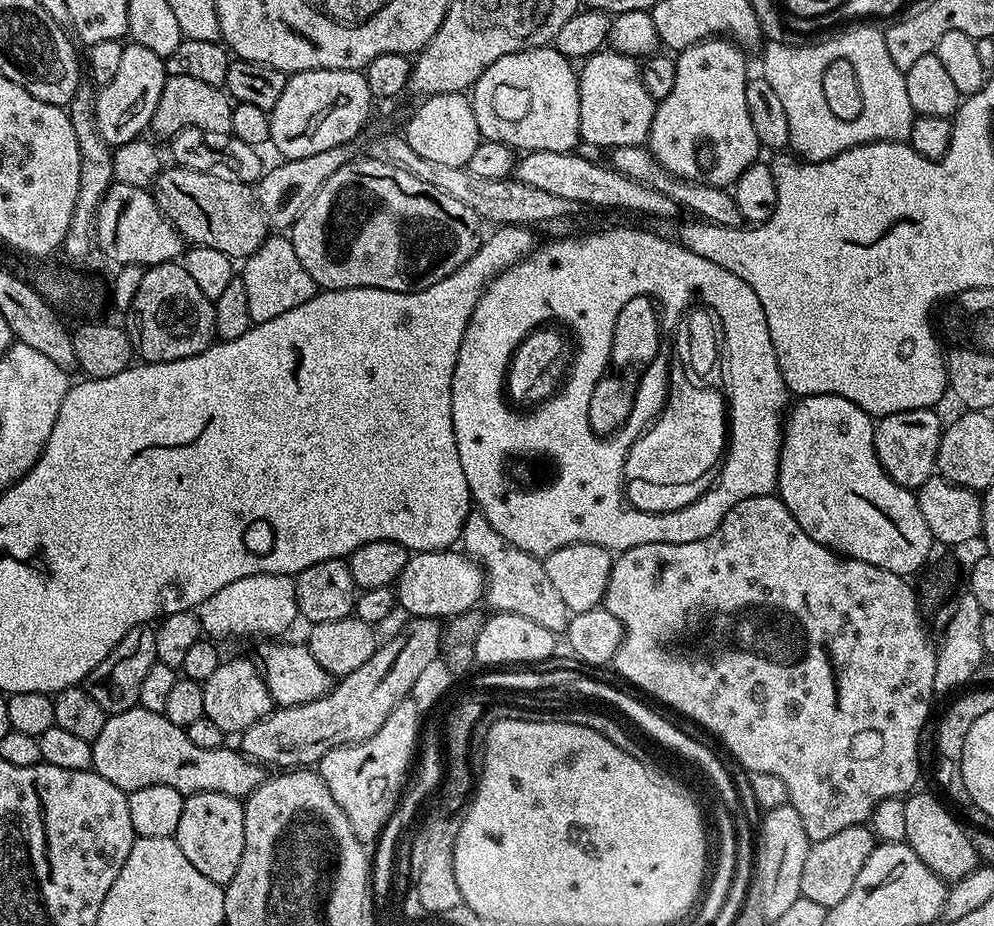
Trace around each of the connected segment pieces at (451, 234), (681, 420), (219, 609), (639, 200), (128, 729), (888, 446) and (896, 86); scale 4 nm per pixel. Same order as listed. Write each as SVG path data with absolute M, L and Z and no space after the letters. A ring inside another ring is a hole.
M353 158L343 164L314 194L314 198L292 223L290 239L298 262L321 289L377 288L391 292L417 292L442 282L475 254L482 243L480 215L463 202L442 194L422 178L414 178L405 168Z
M708 310L700 311L704 312L692 312L684 320L684 329L676 340L676 356L680 359L684 372L678 374L676 372L671 377L667 403L654 421L654 428L668 433L665 436L642 435L636 444L630 446L628 456L624 460L622 488L626 493L627 503L643 512L673 512L690 506L690 502L697 500L707 488L712 487L724 464L730 431L730 421L726 415L726 400L720 394L707 396L699 388L700 379L712 367L712 371L717 367L718 357L722 352L722 340L718 335L718 324L713 313Z
M254 574L222 586L215 594L210 594L198 609L203 635L216 636L264 636L260 638L280 638L284 631L298 620L300 611L296 601L296 581L291 575Z
M538 150L537 152L524 152L516 161L514 169L515 179L526 182L526 186L534 186L538 190L547 190L558 198L570 198L572 202L578 202L582 206L590 204L594 208L617 208L620 212L641 212L644 216L658 216L662 220L672 220L682 212L680 205L674 202L674 198L666 198L658 190L650 186L642 186L642 182L634 182L634 178L626 178L626 174L617 171L607 163L595 164L584 156L579 156L579 151L555 152L554 150Z
M142 707L109 715L102 734L92 741L92 768L106 782L114 782L123 792L142 790L146 786L174 786L185 794L217 792L246 798L266 779L265 769L249 760L235 747L225 746L202 750L190 742L185 729L174 726L163 712L151 712Z
M919 408L918 410L902 410L898 414L879 417L874 424L874 450L878 454L878 462L886 470L886 474L894 482L898 482L903 488L919 490L922 482L926 482L936 472L936 459L938 458L938 446L940 445L940 433L942 431L942 420L940 424L939 411L930 408Z
M879 27L856 28L821 44L768 42L763 48L762 78L770 82L786 109L786 122L790 125L788 142L797 157L808 162L829 160L859 144L873 144L879 140L907 141L912 132L914 113L910 97L906 95L906 78L901 68L894 66L890 50L886 50L886 38ZM841 56L858 66L858 84L864 94L865 110L857 121L834 118L823 100L822 73L831 60Z

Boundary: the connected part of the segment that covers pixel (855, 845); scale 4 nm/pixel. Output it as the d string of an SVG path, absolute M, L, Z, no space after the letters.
M862 824L838 830L838 834L833 834L831 838L815 841L806 854L806 866L802 866L800 895L810 898L810 902L818 902L818 906L827 909L842 902L842 898L850 894L854 878L858 878L862 866L866 866L866 858L870 858L872 849L877 843L871 827Z

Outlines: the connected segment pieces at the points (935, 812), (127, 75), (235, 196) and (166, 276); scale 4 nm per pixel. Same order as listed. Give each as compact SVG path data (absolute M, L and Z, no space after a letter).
M916 790L904 800L906 806L906 834L904 840L926 862L934 874L938 874L945 882L955 882L963 876L969 876L978 867L978 857L972 837L964 828L948 813L949 805L943 799L931 796L928 792Z
M128 42L124 44L118 71L110 82L96 92L96 125L98 134L113 146L137 139L143 128L147 129L154 118L158 98L162 98L162 86L168 81L164 70L165 57L146 50L146 46Z
M169 167L161 171L150 191L164 217L180 231L185 242L210 246L233 258L247 258L263 246L270 235L270 224L249 185L228 174L216 176L215 171Z
M183 263L151 265L126 313L126 331L139 359L154 364L174 362L206 350L213 343L216 331L213 307L213 301L208 300L191 280L190 274L186 274Z

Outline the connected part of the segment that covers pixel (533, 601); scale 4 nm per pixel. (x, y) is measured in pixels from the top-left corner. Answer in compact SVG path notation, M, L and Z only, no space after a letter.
M478 510L468 514L462 548L484 569L484 600L492 610L522 614L522 618L530 618L530 622L538 622L538 626L546 626L546 630L557 634L567 629L570 619L568 607L566 602L562 602L558 590L554 590L554 582L550 582L550 574L546 574L543 559L506 542L506 538L502 538L502 534L498 534L498 530L494 530Z

